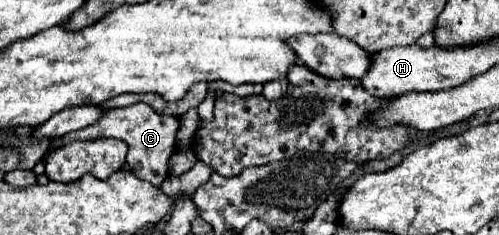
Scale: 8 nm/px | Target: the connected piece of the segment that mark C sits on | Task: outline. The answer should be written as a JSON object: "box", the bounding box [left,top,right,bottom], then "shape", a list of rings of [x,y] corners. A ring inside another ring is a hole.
{"box":[54,103,180,187],"shape":[[[136,103],[136,105],[130,105],[130,107],[110,109],[98,123],[94,123],[90,127],[84,127],[80,131],[64,135],[60,141],[54,143],[54,147],[60,147],[60,145],[70,143],[74,139],[82,139],[82,141],[94,139],[94,137],[116,137],[116,139],[122,139],[130,147],[128,149],[130,171],[138,179],[150,181],[152,185],[160,187],[164,183],[164,179],[168,179],[168,163],[170,163],[170,157],[176,151],[176,131],[178,131],[178,127],[180,127],[178,117],[162,115],[162,113],[156,113],[146,103]]]}

